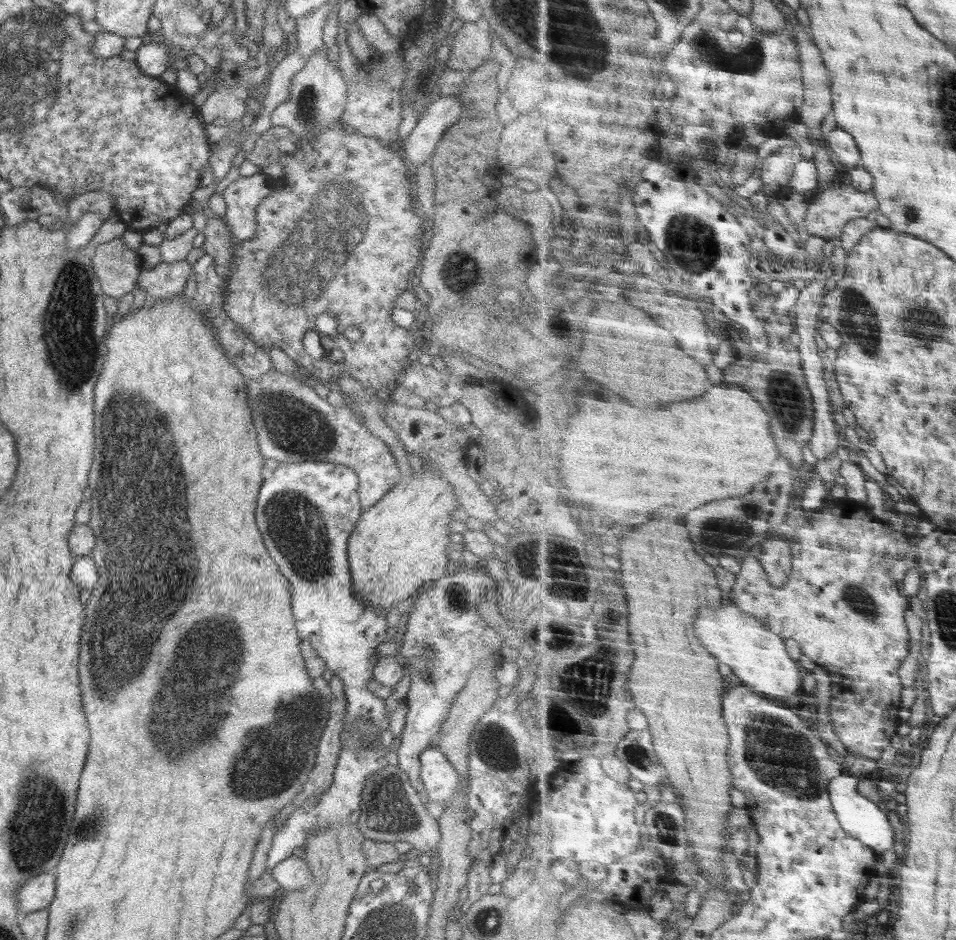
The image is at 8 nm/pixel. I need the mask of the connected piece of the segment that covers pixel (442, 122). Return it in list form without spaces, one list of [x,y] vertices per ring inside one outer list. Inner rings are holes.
[[[456,94],[438,96],[428,105],[413,131],[399,146],[404,160],[410,160],[416,167],[426,162],[433,156],[443,133],[461,119],[463,111],[463,104]]]

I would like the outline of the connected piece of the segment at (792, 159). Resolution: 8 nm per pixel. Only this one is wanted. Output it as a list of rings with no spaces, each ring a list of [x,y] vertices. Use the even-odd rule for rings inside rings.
[[[799,146],[780,148],[762,160],[760,170],[763,179],[772,187],[774,192],[779,189],[779,186],[789,186],[796,165],[803,158],[804,156],[802,156],[802,150]]]

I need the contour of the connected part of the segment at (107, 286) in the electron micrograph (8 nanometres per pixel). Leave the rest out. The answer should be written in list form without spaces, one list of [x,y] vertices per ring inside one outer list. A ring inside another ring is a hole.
[[[122,236],[96,247],[92,262],[105,296],[115,299],[132,292],[140,277],[141,267],[137,252],[124,245]]]

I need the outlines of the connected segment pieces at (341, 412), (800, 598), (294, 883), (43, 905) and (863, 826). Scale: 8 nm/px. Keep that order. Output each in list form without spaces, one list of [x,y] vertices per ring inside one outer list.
[[[280,371],[249,379],[248,406],[256,429],[260,454],[278,462],[331,462],[351,468],[359,478],[363,510],[374,506],[393,486],[401,482],[396,459],[390,449],[362,424],[354,407],[334,407],[313,389],[292,375]]]
[[[837,499],[831,508],[810,512],[804,508],[792,509],[787,516],[787,524],[797,528],[797,536],[791,539],[791,547],[794,553],[794,572],[790,576],[790,580],[780,588],[771,585],[761,563],[754,556],[746,556],[742,559],[742,570],[736,573],[736,586],[734,586],[733,594],[729,597],[734,604],[748,611],[750,614],[756,615],[763,623],[766,623],[776,634],[782,638],[792,638],[802,644],[804,654],[814,658],[818,665],[824,666],[830,670],[830,674],[836,672],[836,678],[840,685],[838,687],[838,698],[832,700],[832,710],[829,712],[835,733],[840,741],[846,746],[847,750],[854,755],[867,757],[872,761],[882,760],[882,754],[886,748],[890,748],[894,744],[894,736],[898,734],[898,728],[903,723],[900,719],[900,710],[903,707],[902,678],[900,678],[900,668],[904,664],[904,660],[910,654],[910,630],[908,630],[909,622],[907,621],[907,612],[911,609],[911,596],[906,592],[903,584],[908,573],[913,568],[919,566],[919,553],[914,538],[904,534],[904,532],[892,527],[887,521],[879,519],[872,511],[868,503],[857,501],[856,499]]]
[[[299,854],[282,860],[271,872],[286,891],[305,889],[313,879],[308,863]]]
[[[55,873],[40,874],[26,879],[15,892],[19,912],[47,909],[55,895]]]
[[[844,774],[835,778],[829,786],[831,791],[831,800],[834,804],[835,811],[839,815],[842,826],[846,828],[848,834],[860,838],[862,842],[868,842],[868,846],[872,846],[874,850],[880,850],[888,854],[893,852],[894,844],[896,844],[896,830],[888,818],[888,814],[882,810],[880,801],[872,800],[864,794],[858,792],[858,778],[856,776]]]

